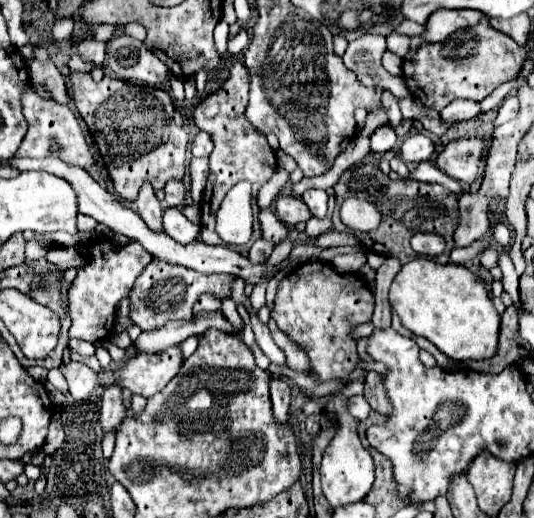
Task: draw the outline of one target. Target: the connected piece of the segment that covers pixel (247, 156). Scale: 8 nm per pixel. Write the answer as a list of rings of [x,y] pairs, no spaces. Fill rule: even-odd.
[[[234,62],[232,68],[230,68],[228,80],[216,92],[212,92],[206,100],[202,100],[192,112],[194,124],[200,130],[208,132],[212,142],[214,142],[214,150],[210,154],[210,176],[208,176],[208,182],[206,182],[204,194],[202,194],[202,202],[200,202],[200,212],[202,212],[202,218],[200,218],[200,226],[202,226],[200,240],[204,244],[214,244],[216,242],[218,246],[226,246],[226,243],[222,242],[222,238],[214,230],[216,212],[220,208],[220,202],[224,200],[226,192],[234,184],[238,184],[240,180],[248,180],[252,184],[253,236],[246,244],[233,246],[233,250],[239,253],[248,251],[255,241],[260,238],[259,207],[256,203],[258,188],[262,188],[270,180],[270,176],[274,174],[274,170],[278,166],[276,154],[268,146],[266,138],[244,116],[246,104],[248,104],[248,88],[250,88],[250,76],[248,76],[246,66],[242,62]]]

